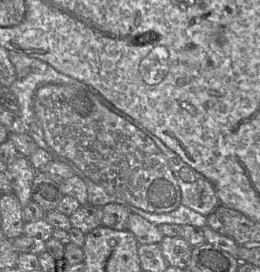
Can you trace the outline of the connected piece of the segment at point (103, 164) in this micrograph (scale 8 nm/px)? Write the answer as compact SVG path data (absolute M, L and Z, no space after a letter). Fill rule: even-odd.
M43 85L35 92L33 106L48 146L108 193L151 213L169 213L181 204L179 185L163 153L149 137L105 106L88 87Z

